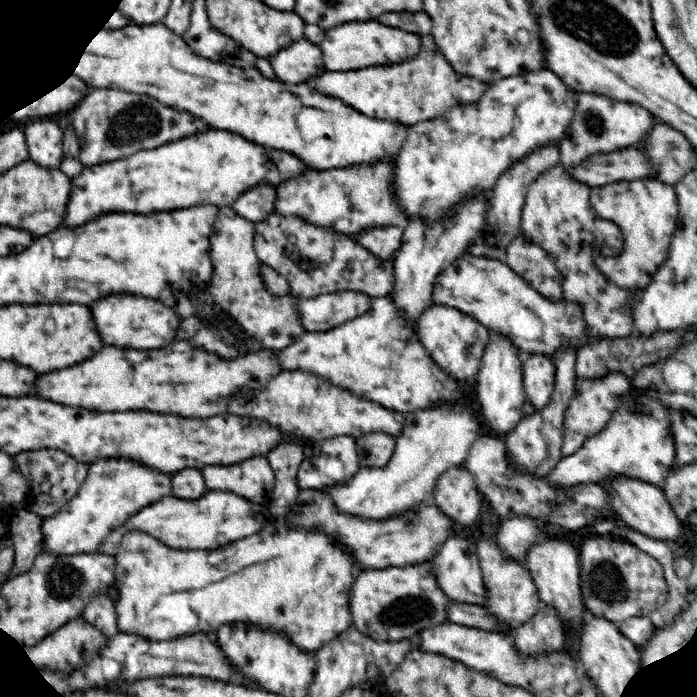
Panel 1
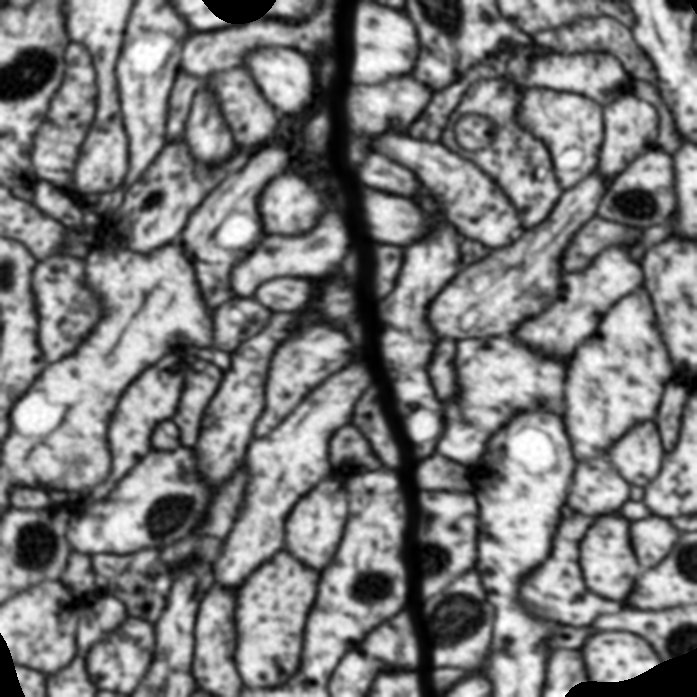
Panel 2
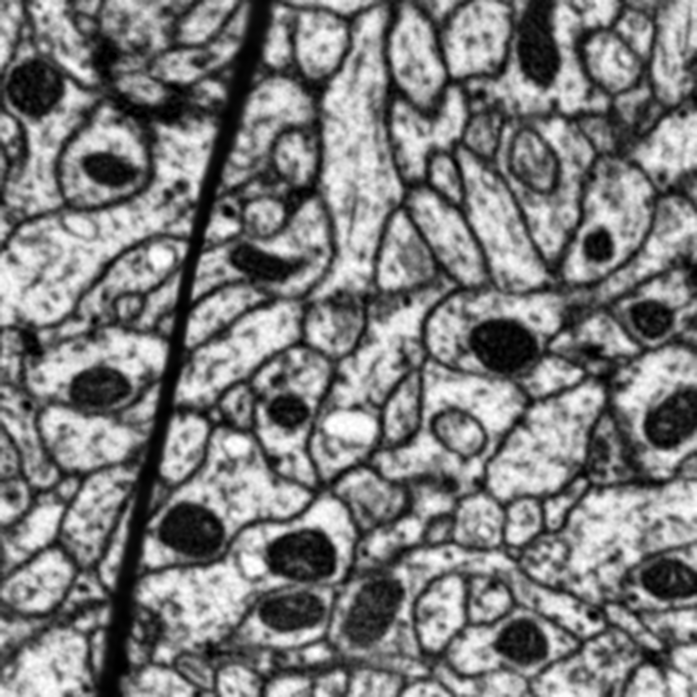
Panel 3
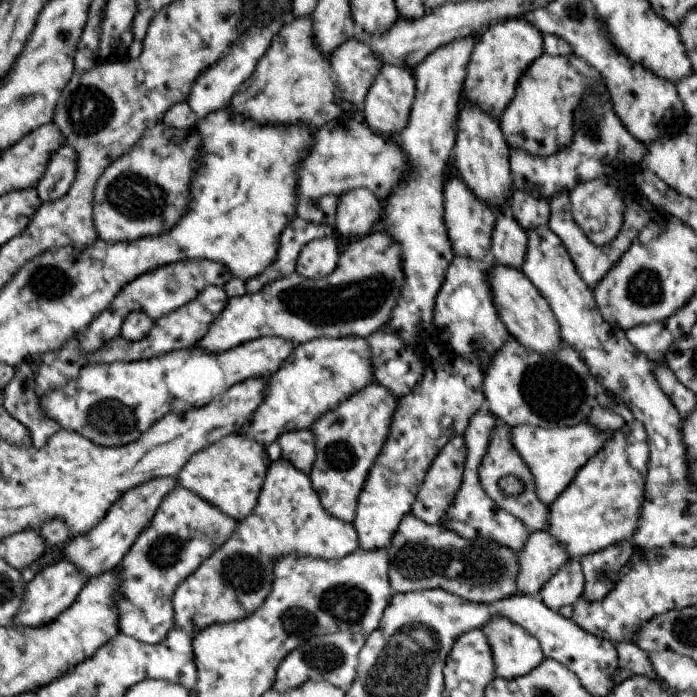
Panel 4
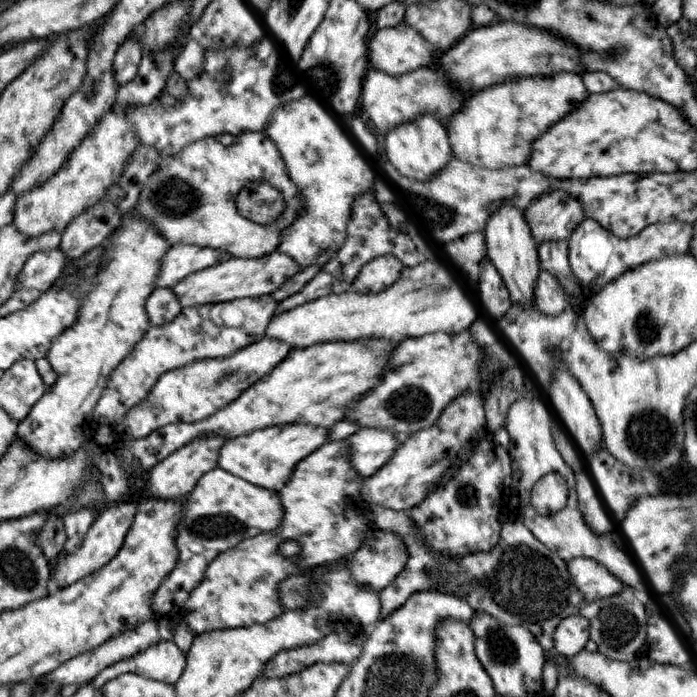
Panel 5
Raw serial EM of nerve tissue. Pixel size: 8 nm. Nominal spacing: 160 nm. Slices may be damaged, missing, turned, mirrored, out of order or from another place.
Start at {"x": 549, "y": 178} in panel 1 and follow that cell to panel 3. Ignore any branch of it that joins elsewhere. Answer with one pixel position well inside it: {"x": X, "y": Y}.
{"x": 548, "y": 219}

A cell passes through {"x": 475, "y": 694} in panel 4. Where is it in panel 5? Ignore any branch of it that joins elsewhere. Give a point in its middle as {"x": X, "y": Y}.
{"x": 466, "y": 690}

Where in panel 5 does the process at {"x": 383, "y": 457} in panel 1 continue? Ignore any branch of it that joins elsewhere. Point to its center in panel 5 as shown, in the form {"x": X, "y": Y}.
{"x": 382, "y": 274}

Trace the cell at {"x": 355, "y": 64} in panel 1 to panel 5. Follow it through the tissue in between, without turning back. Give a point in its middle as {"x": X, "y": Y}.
{"x": 572, "y": 634}

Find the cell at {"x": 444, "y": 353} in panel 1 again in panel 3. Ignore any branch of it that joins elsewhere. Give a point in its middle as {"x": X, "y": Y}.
{"x": 405, "y": 263}

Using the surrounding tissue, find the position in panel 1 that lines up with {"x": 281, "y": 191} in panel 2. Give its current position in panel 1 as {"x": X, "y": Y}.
{"x": 466, "y": 489}

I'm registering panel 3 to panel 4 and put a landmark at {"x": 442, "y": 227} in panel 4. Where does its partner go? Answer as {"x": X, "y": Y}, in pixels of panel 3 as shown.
{"x": 390, "y": 177}

